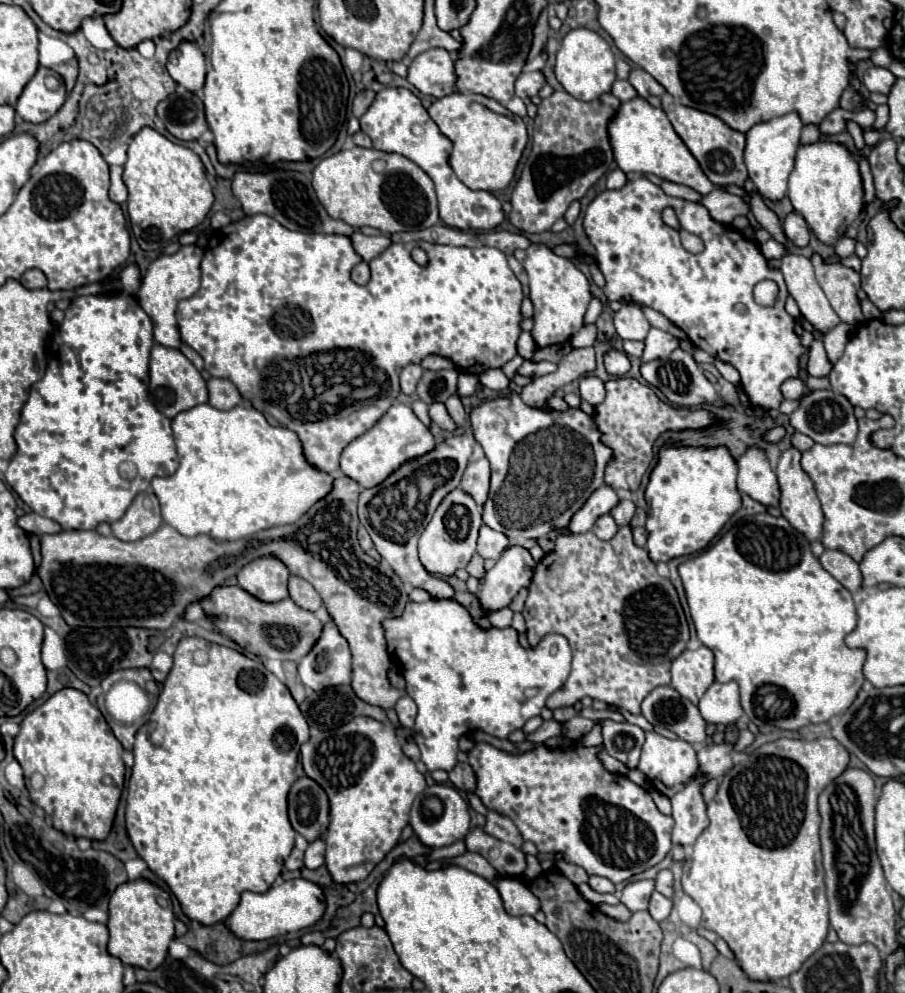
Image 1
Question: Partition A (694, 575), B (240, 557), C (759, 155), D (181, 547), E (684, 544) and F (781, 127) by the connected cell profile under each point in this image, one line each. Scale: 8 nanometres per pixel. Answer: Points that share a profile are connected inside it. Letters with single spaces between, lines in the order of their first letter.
A
B D
C F
E

